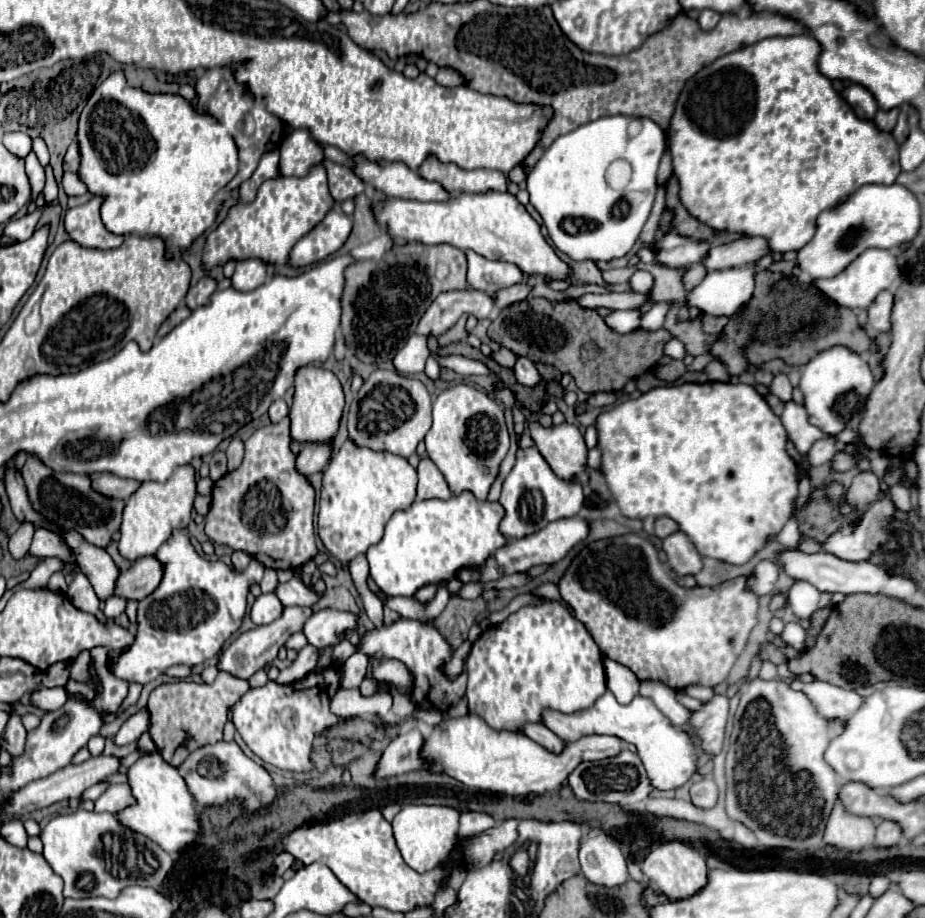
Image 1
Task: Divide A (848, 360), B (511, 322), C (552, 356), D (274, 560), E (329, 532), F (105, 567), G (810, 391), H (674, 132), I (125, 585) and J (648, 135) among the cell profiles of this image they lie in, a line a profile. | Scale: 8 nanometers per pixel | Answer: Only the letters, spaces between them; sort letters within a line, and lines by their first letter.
A G
B C
D
E
F
H
I
J

